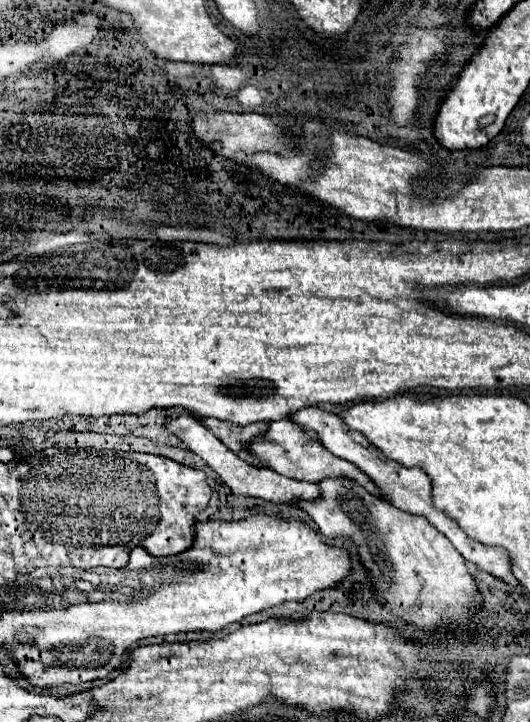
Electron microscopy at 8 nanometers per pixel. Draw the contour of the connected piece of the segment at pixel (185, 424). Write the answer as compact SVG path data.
M177 415L177 417L169 417L165 423L167 431L173 433L189 451L193 451L195 455L199 455L221 479L223 483L235 493L235 495L245 495L245 497L261 497L265 501L273 501L273 503L291 503L295 497L301 499L315 499L315 495L319 493L319 487L315 483L307 483L307 481L297 481L297 479L289 479L283 477L279 473L275 473L269 467L255 467L253 463L243 461L241 457L237 457L233 451L229 451L213 433L209 427L205 427L197 417L193 415Z

